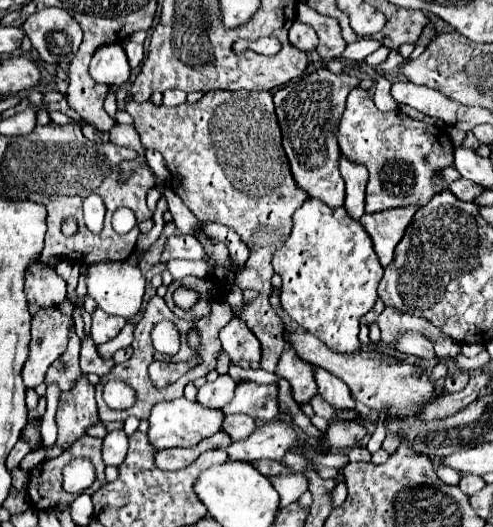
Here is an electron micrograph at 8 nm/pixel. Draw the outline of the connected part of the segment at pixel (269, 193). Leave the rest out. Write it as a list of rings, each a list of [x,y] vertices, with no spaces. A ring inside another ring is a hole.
[[[210,91],[200,101],[192,105],[182,103],[178,107],[166,107],[166,105],[156,107],[150,101],[144,103],[128,101],[126,111],[134,119],[134,127],[140,133],[142,145],[160,151],[164,155],[166,167],[172,175],[172,189],[174,191],[178,189],[180,199],[192,211],[192,215],[200,223],[220,223],[234,229],[248,245],[249,259],[245,268],[235,274],[235,281],[240,289],[254,289],[260,295],[254,301],[246,301],[236,317],[244,321],[248,329],[258,337],[262,349],[260,367],[272,373],[276,369],[280,353],[286,347],[286,341],[284,341],[284,323],[268,303],[272,293],[271,279],[274,275],[271,259],[274,249],[278,249],[278,245],[282,245],[282,241],[286,241],[286,237],[290,235],[290,217],[294,209],[298,209],[298,205],[302,205],[302,201],[308,199],[308,193],[304,189],[298,189],[298,183],[294,181],[294,175],[290,171],[290,163],[282,147],[280,127],[274,113],[272,93],[270,91]]]

